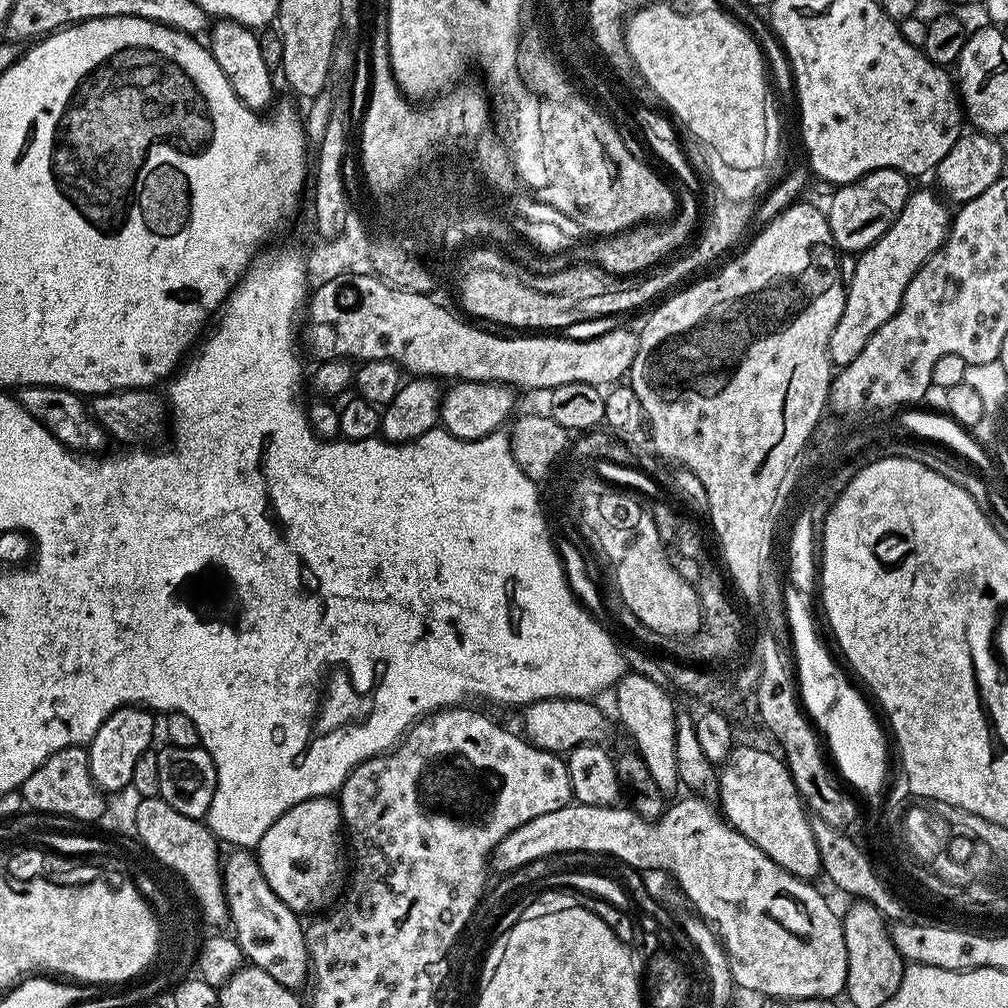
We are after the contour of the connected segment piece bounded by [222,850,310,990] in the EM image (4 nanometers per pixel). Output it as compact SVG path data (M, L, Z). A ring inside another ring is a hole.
M232 850L229 852L232 853L229 856L227 853L223 857L222 871L224 893L228 898L230 928L236 931L234 933L236 944L244 951L247 963L251 967L266 970L266 974L270 974L270 978L274 978L274 982L278 982L283 988L299 989L299 984L303 982L304 976L306 980L306 973L310 968L308 947L304 938L305 925L302 923L301 917L294 910L290 910L290 906L286 906L286 902L282 902L282 898L278 898L278 894L274 894L274 890L270 888L270 882L266 880L260 869L259 859L251 851Z

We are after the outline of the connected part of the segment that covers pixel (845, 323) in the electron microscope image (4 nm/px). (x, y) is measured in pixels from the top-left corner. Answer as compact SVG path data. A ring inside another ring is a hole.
M913 191L886 234L859 253L857 260L860 261L852 272L852 280L850 276L846 284L842 318L838 318L834 334L830 334L828 353L833 365L849 364L862 354L862 346L866 346L878 326L886 323L898 310L902 294L917 270L944 245L950 227L950 208L935 191L932 192Z

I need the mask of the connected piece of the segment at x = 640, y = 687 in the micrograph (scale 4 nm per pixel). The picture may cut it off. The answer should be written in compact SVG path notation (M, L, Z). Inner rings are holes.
M634 671L621 676L614 686L616 712L620 715L625 730L632 735L632 740L636 743L635 751L644 760L653 782L664 794L674 791L680 784L676 765L676 710L667 691L669 689L665 685L650 682L650 678L642 678Z

